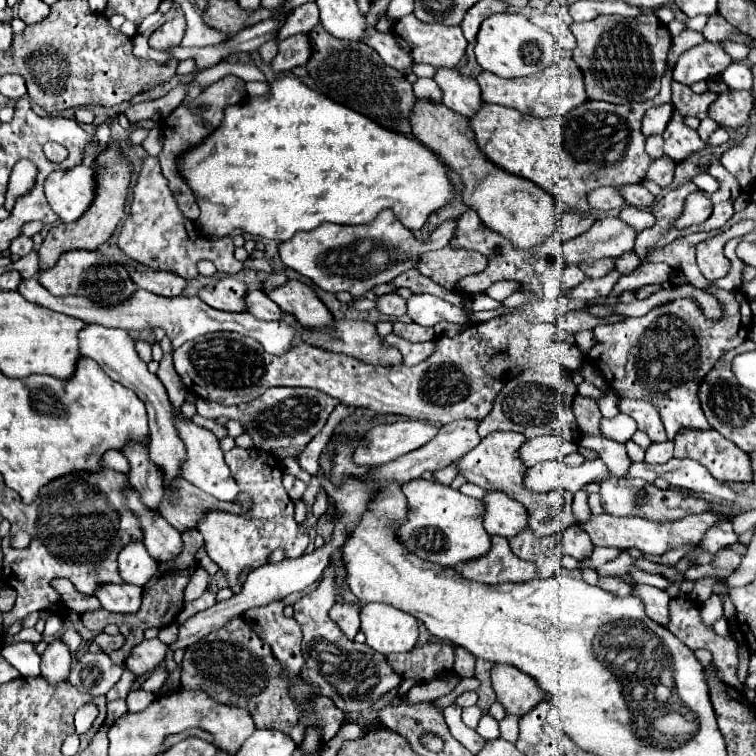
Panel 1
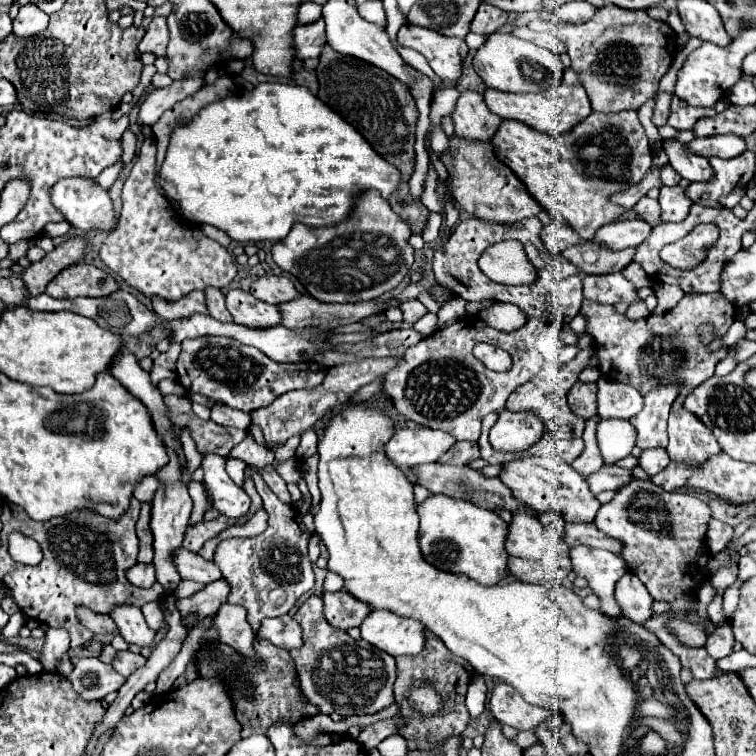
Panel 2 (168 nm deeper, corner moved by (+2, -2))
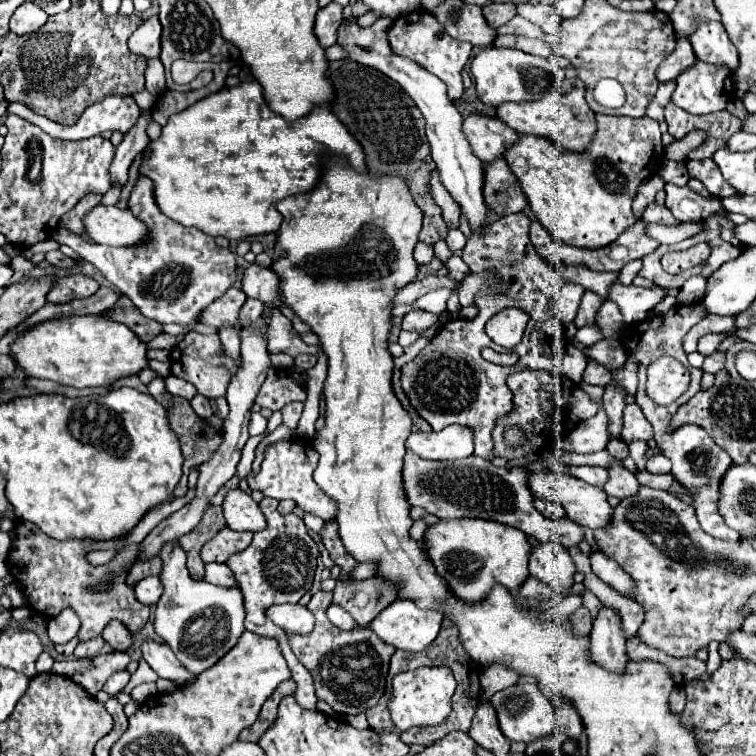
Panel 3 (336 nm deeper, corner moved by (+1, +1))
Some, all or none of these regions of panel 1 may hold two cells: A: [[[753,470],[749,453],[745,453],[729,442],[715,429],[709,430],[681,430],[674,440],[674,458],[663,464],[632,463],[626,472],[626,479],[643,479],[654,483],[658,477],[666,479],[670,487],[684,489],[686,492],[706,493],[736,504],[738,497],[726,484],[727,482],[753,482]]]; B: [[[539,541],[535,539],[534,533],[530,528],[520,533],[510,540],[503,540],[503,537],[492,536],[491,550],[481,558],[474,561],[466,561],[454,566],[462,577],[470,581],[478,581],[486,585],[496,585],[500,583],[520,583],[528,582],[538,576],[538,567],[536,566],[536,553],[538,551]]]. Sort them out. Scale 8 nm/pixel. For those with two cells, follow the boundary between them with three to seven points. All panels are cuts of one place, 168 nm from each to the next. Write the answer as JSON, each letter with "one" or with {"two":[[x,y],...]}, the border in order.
{"A":{"two":[[674,458],[693,458],[713,477],[725,483]]},"B":{"two":[[509,540],[510,550],[515,555],[521,559],[533,562]]}}

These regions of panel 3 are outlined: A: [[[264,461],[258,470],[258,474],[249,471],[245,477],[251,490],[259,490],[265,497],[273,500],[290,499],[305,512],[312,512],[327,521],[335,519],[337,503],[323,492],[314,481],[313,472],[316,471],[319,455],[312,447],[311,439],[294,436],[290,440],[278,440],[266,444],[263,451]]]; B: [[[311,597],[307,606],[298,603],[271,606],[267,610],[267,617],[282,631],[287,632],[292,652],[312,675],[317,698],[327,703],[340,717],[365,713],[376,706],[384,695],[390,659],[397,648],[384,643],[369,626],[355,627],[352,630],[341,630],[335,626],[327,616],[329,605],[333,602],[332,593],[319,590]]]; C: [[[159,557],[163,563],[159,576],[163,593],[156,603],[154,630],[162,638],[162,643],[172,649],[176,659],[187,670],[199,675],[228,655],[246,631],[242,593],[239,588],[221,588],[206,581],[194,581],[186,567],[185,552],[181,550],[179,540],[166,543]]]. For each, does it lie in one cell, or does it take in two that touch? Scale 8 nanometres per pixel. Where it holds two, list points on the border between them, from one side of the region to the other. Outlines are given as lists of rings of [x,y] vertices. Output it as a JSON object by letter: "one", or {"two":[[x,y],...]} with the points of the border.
{"A":"one","B":{"two":[[307,606],[314,616],[313,628],[304,634],[287,632]]},"C":"one"}

